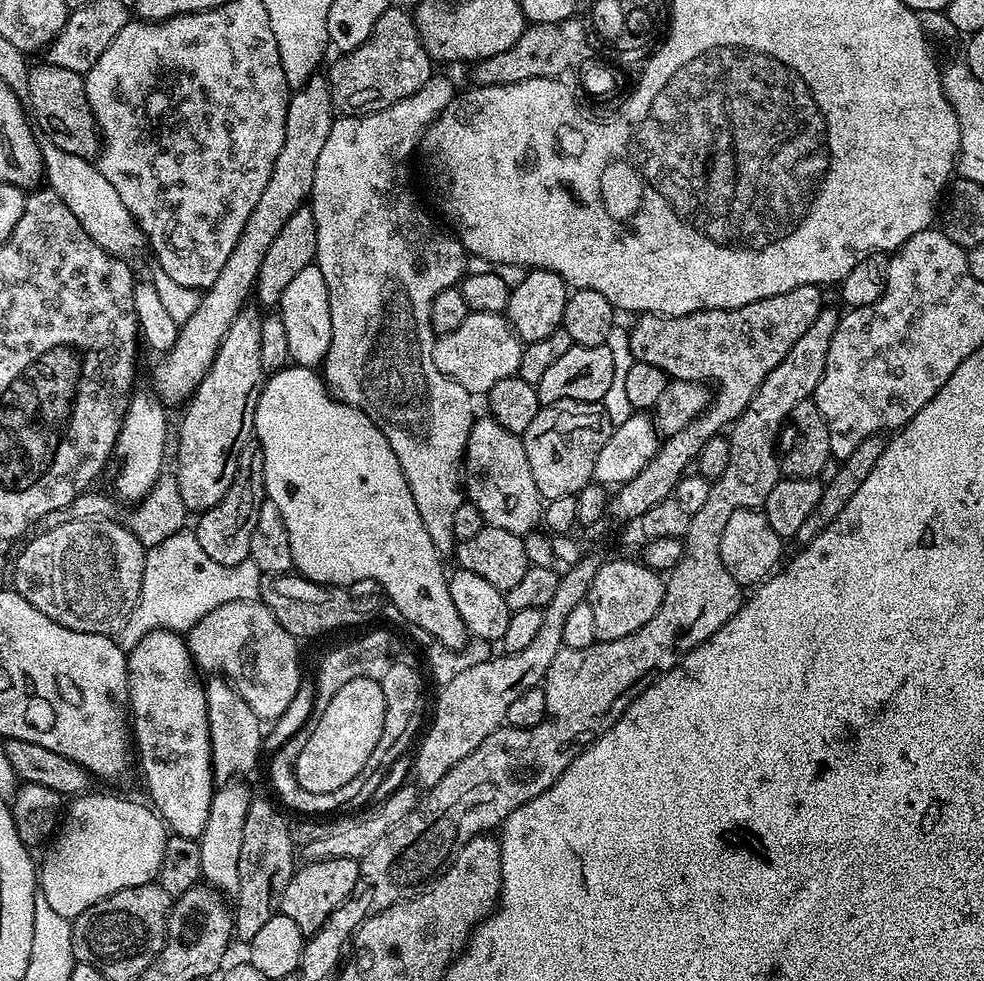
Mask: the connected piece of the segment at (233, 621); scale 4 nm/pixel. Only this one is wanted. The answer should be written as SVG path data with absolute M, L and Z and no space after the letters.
M259 599L228 602L226 605L218 606L186 632L186 643L188 653L192 655L197 669L204 671L205 668L208 674L225 677L261 722L277 720L294 700L302 685L300 656L296 653L297 637L291 636L278 622L278 618L274 618L272 611L265 604L261 604Z

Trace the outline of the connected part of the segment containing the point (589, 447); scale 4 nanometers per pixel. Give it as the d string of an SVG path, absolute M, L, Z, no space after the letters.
M559 400L541 407L540 413L530 422L522 434L530 474L534 474L534 486L538 486L545 501L575 496L588 484L593 483L594 462L598 462L598 450L608 441L610 423L599 403L587 404L577 400Z

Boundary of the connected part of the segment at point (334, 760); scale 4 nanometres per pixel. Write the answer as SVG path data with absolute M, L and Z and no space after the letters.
M365 676L350 678L350 682L346 682L346 686L335 694L327 703L326 710L317 715L314 723L307 729L306 746L302 746L302 754L296 764L299 785L321 796L357 779L366 766L366 758L370 758L370 754L378 746L384 710L385 702L379 680L371 680Z

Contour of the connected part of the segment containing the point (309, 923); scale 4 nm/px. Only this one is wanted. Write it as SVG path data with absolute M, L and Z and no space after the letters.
M330 858L304 862L293 871L284 892L280 895L278 912L290 918L305 934L314 934L338 905L357 891L360 882L360 860Z

